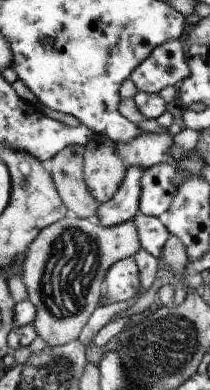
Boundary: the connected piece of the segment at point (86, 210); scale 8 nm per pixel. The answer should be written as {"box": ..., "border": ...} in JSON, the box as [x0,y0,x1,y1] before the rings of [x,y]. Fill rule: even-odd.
{"box":[47,145,99,219],"border":[[[82,145],[67,146],[47,162],[56,190],[64,206],[76,212],[82,219],[96,216],[99,202],[92,198],[83,178],[86,148]]]}

